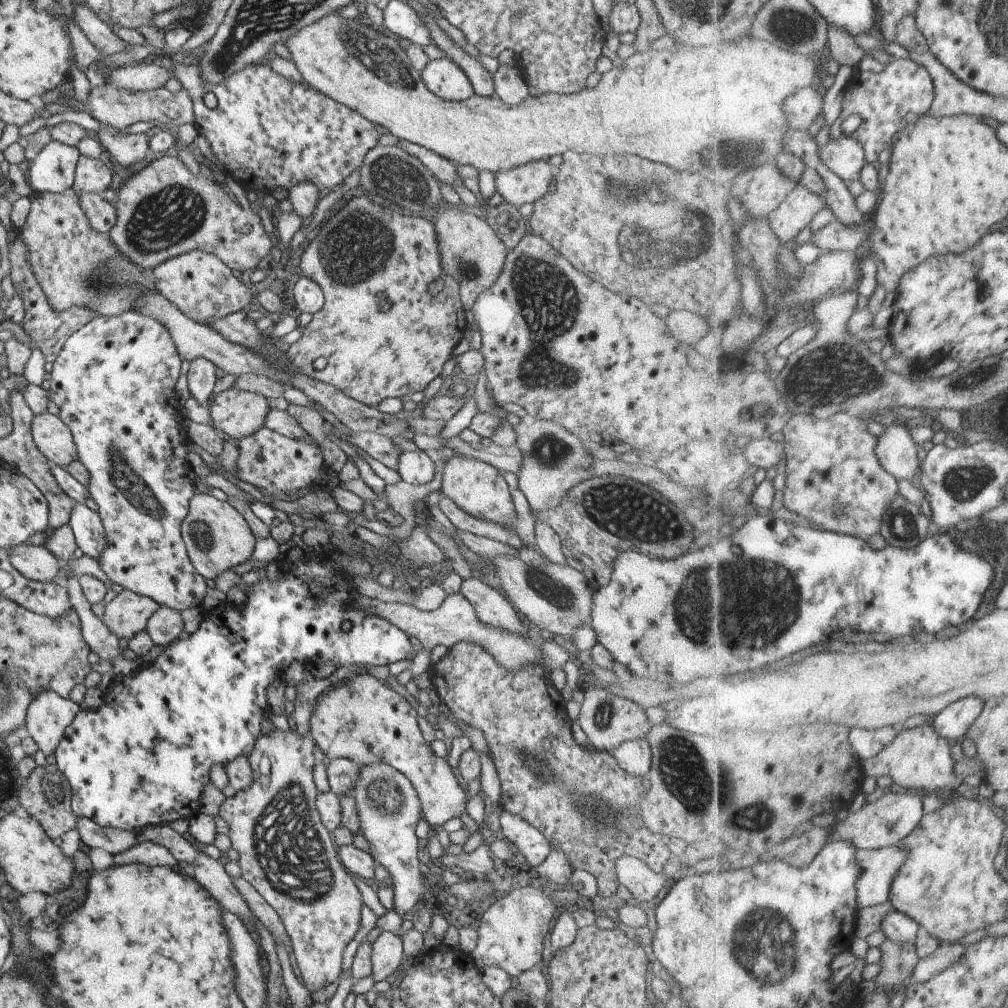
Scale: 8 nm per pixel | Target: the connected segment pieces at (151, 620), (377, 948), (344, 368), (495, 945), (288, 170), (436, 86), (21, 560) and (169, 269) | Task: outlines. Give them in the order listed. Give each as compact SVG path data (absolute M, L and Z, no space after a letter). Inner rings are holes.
M159 605L147 619L144 631L149 635L152 644L165 647L179 637L181 629L182 621L179 611Z
M381 931L370 947L371 978L374 982L385 980L404 957L401 939L395 933Z
M365 194L359 197L352 197L345 204L345 207L336 212L319 230L318 234L301 254L297 267L303 277L310 278L315 284L319 285L324 296L324 303L317 312L312 314L309 323L301 328L300 337L294 343L284 347L286 356L291 364L295 365L310 379L331 385L333 388L340 390L345 396L351 397L364 405L376 407L379 402L386 398L406 399L411 394L415 394L415 392L421 392L435 376L439 375L443 364L453 354L458 341L464 337L466 323L464 309L458 295L459 285L454 278L447 275L443 278L436 230L432 222L427 218L423 219L420 216L411 214L403 215L399 214L399 212L391 211L389 207L380 207L371 202L369 196L365 196ZM438 278L444 281L444 286L437 296L431 297L426 290L427 284ZM315 358L325 358L326 366L323 370L316 372L313 369L311 364L313 364Z
M524 881L513 884L506 896L491 903L480 918L479 926L476 926L476 945L470 952L476 966L498 966L511 978L517 978L522 972L539 965L543 938L557 910L553 902L555 900L549 890L532 888Z
M179 57L173 59L173 68L162 67L158 61L114 68L105 77L105 82L130 91L150 91L163 87L168 78L178 78L183 84L183 90L191 99L193 126L197 134L209 142L211 152L224 166L224 172L233 176L237 183L246 185L246 191L271 194L271 190L280 188L288 192L296 183L309 181L322 195L329 191L329 188L341 184L353 170L359 171L364 156L377 144L377 138L384 133L359 113L325 96L307 83L291 82L276 74L267 61L247 65L217 84L211 84L199 80L200 68L197 60ZM207 92L215 96L217 101L215 108L207 108L203 103L203 94Z
M449 58L428 60L420 77L427 90L448 101L462 101L474 94L463 71Z
M23 542L10 547L7 552L11 566L32 581L45 583L55 580L62 565L43 545Z
M192 250L167 259L153 268L152 273L154 290L175 305L189 320L200 325L209 325L212 321L219 320L232 312L246 310L252 295L249 288L239 279L239 275L229 270L216 256L200 250Z

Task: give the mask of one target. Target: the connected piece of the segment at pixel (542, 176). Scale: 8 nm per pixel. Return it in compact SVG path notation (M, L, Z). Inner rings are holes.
M533 161L493 174L494 187L503 202L516 207L534 203L547 193L554 170L545 161Z

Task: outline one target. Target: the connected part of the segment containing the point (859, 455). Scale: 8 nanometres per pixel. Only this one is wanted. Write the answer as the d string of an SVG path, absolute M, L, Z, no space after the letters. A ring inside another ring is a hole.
M799 413L793 415L783 430L786 450L784 504L804 522L814 522L824 531L835 531L869 540L868 536L880 533L883 517L891 501L898 496L898 478L881 464L878 458L878 436L867 430L867 421L849 413L835 413L827 419Z

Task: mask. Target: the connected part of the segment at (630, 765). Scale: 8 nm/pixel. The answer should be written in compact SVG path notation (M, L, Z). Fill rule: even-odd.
M646 740L623 741L611 752L618 767L631 776L645 776L649 770L651 753Z

